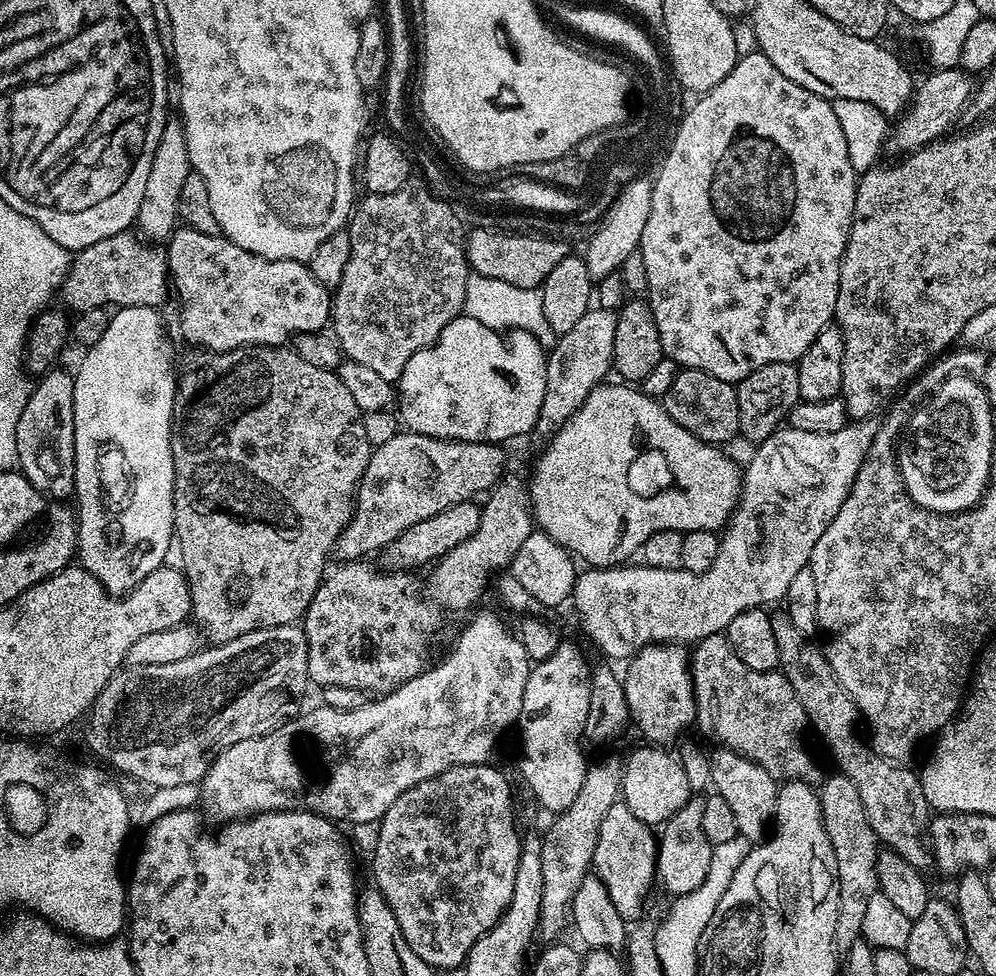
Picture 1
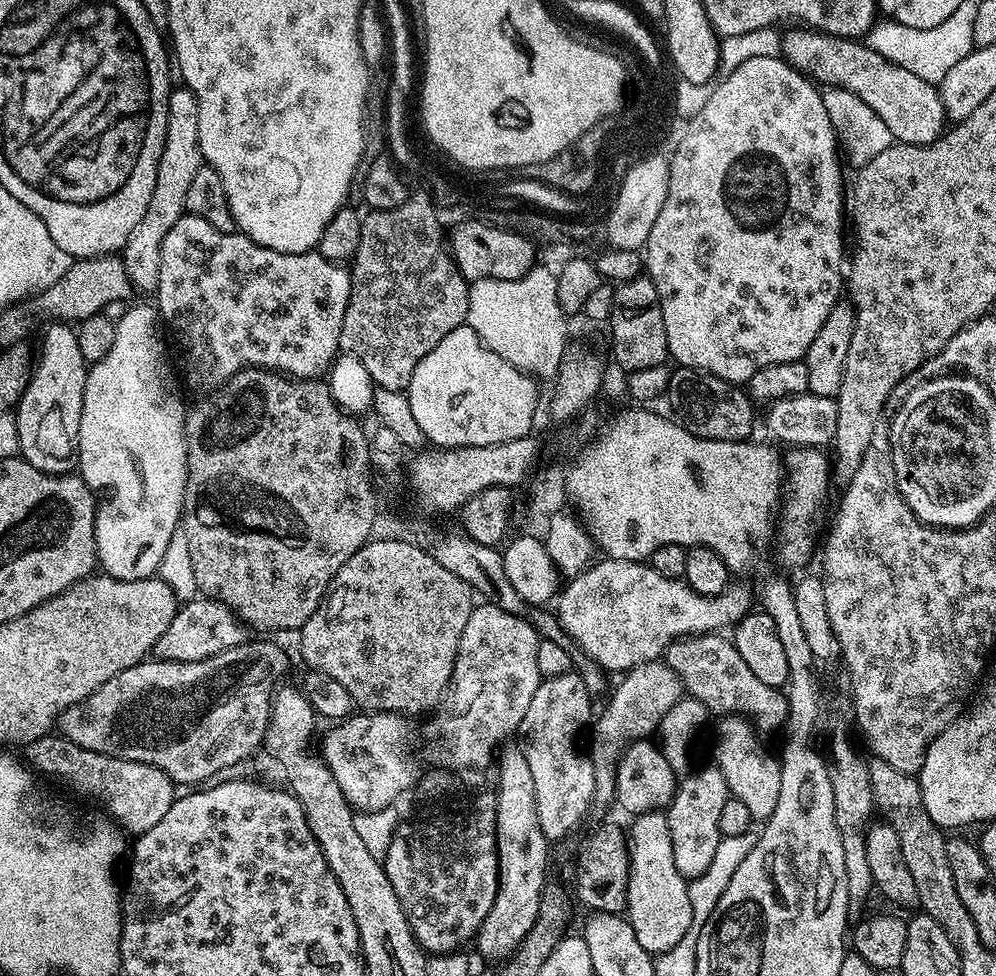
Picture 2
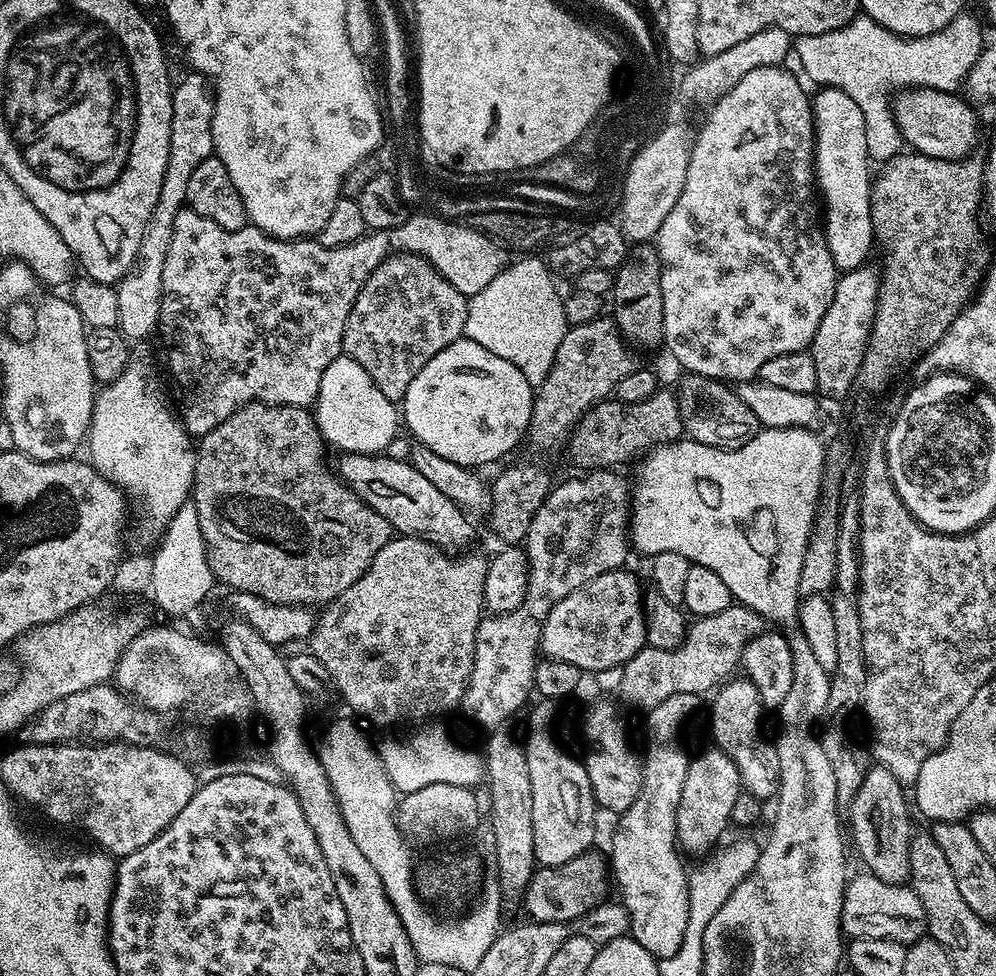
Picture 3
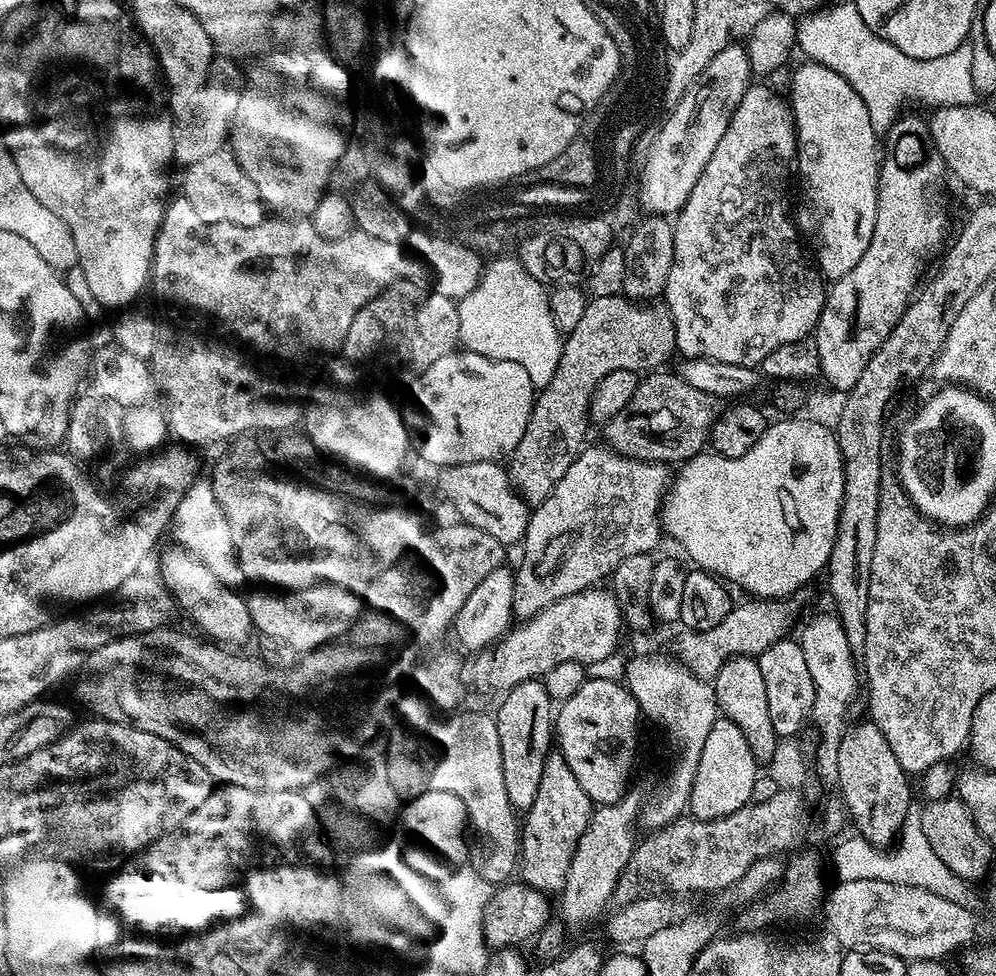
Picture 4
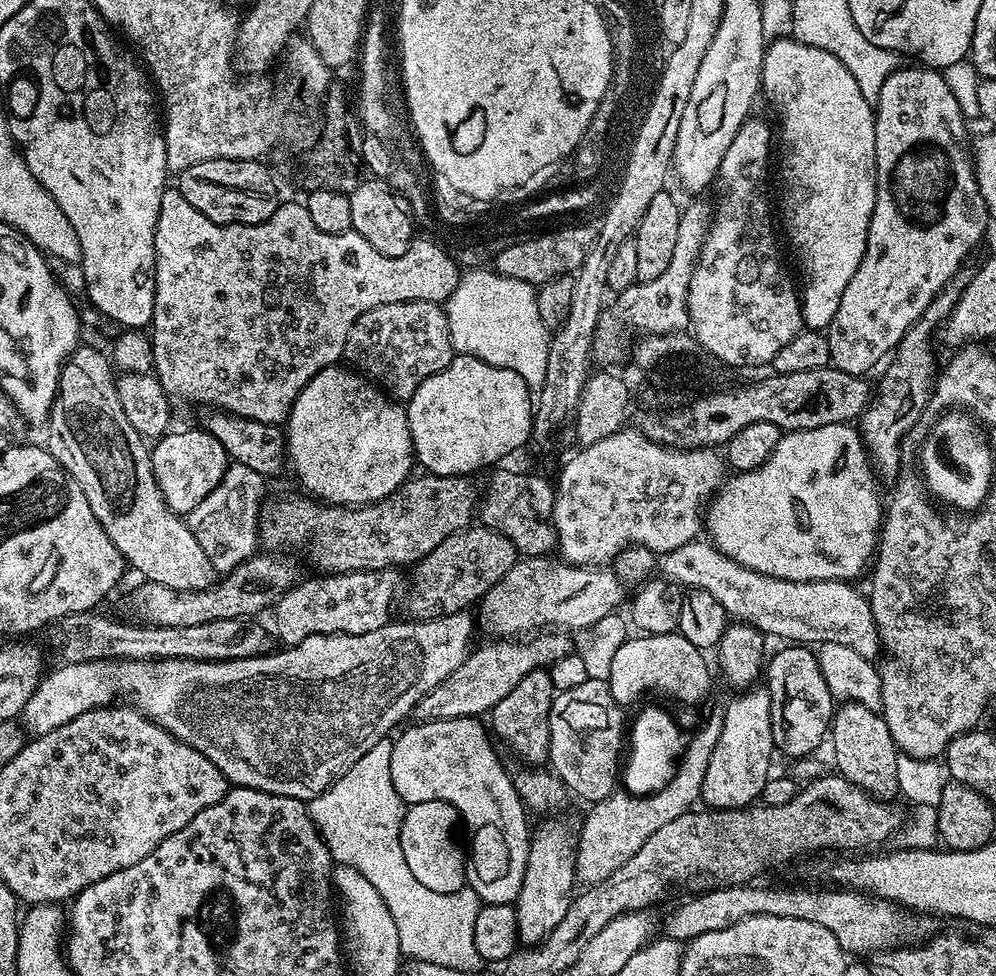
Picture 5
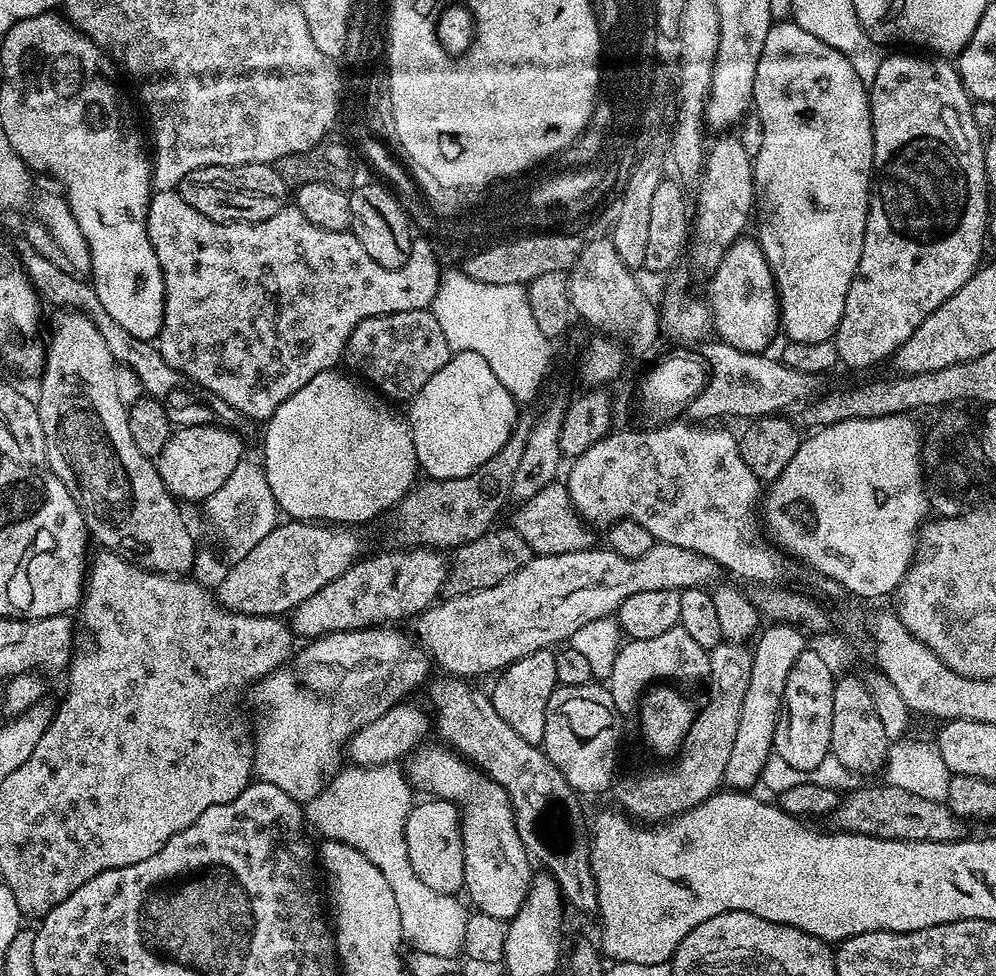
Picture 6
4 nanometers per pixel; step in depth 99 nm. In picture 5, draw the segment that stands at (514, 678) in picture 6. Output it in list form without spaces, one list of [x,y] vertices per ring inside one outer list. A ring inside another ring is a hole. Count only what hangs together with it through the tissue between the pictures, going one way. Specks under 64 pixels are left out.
[[[535,668],[498,706],[494,706],[490,713],[490,728],[497,737],[501,736],[518,755],[523,763],[528,766],[544,766],[549,763],[548,751],[550,750],[550,706],[554,689],[550,682],[550,674],[543,668]]]

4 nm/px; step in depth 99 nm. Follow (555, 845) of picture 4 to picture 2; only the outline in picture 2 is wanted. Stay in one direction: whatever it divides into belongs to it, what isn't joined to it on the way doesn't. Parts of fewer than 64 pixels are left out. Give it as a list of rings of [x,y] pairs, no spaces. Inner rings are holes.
[[[575,671],[541,679],[526,709],[526,718],[522,718],[518,729],[518,740],[534,778],[538,822],[542,822],[542,834],[546,834],[549,842],[566,839],[583,822],[588,807],[593,807],[596,799],[594,766],[585,753],[584,756],[580,753],[580,744],[576,741],[584,723],[586,728],[593,719],[592,700],[593,697]]]

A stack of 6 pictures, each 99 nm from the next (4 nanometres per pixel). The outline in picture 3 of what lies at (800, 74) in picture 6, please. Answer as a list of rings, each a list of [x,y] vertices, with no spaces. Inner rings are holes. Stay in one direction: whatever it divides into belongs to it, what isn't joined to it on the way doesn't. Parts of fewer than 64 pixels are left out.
[[[820,88],[811,97],[812,117],[816,123],[816,147],[814,149],[814,163],[816,166],[816,187],[822,197],[822,227],[826,246],[830,246],[830,254],[834,258],[837,269],[841,273],[851,272],[853,268],[861,267],[864,260],[872,252],[874,237],[872,234],[872,215],[870,202],[872,201],[872,180],[868,176],[870,159],[866,148],[866,127],[861,109],[849,94],[836,88]]]

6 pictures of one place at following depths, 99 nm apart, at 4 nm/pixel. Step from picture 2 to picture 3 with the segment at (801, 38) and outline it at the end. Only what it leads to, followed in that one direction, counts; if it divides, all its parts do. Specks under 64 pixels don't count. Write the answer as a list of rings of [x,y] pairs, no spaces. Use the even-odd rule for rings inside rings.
[[[905,88],[895,93],[890,107],[897,128],[903,136],[903,143],[911,151],[943,160],[963,160],[973,155],[972,147],[976,144],[976,135],[980,132],[980,124],[976,121],[974,110],[976,108],[963,95],[957,94],[955,91],[943,92],[940,89],[932,88]]]

